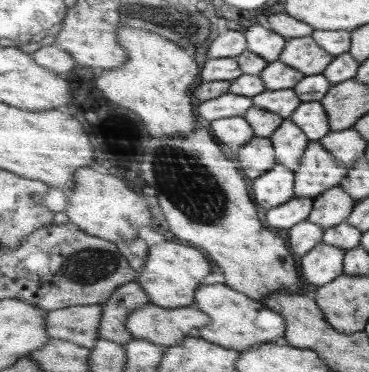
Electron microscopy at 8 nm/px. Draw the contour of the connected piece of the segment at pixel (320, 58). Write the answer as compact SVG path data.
M312 36L296 37L288 40L280 60L296 68L302 74L320 74L332 64L334 55L314 42Z

